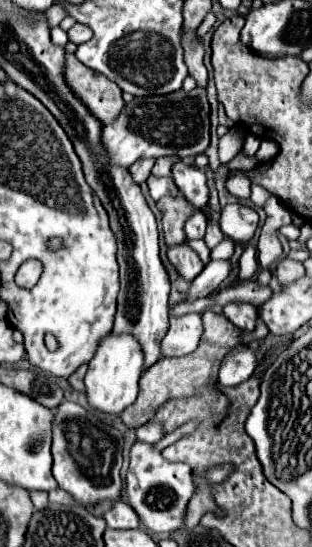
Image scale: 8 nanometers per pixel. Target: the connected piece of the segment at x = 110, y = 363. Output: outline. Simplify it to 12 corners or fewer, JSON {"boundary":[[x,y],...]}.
{"boundary":[[106,335],[84,377],[88,405],[120,415],[138,397],[142,349]]}

